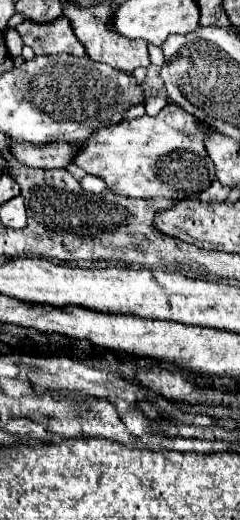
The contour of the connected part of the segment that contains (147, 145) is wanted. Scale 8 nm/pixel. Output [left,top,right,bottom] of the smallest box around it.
[75,102,217,200]

